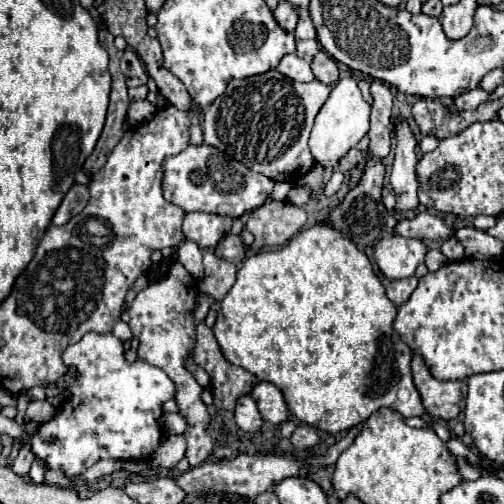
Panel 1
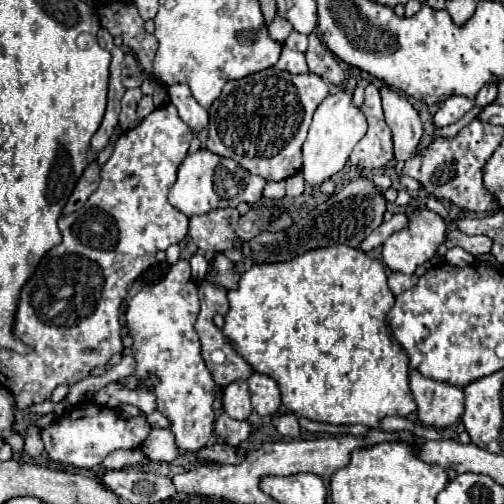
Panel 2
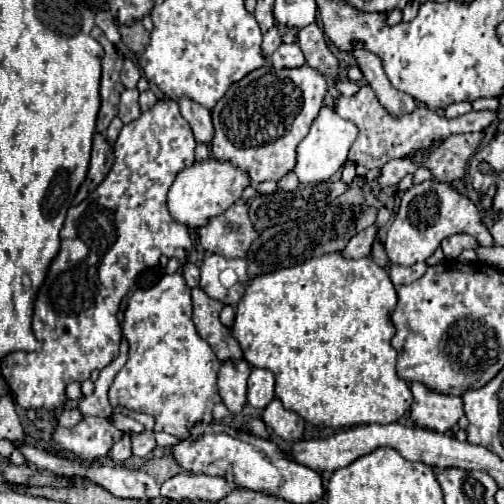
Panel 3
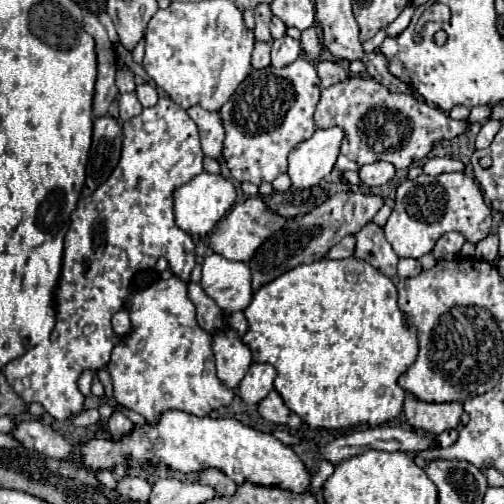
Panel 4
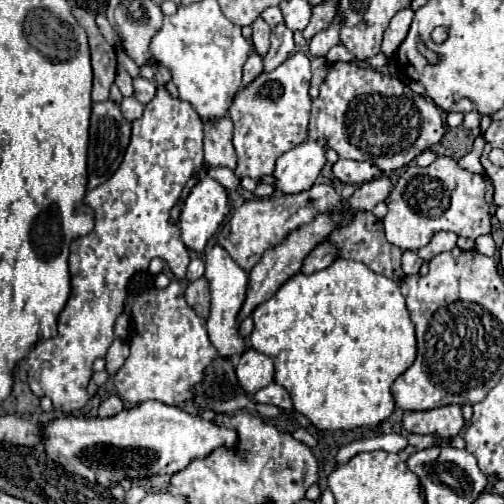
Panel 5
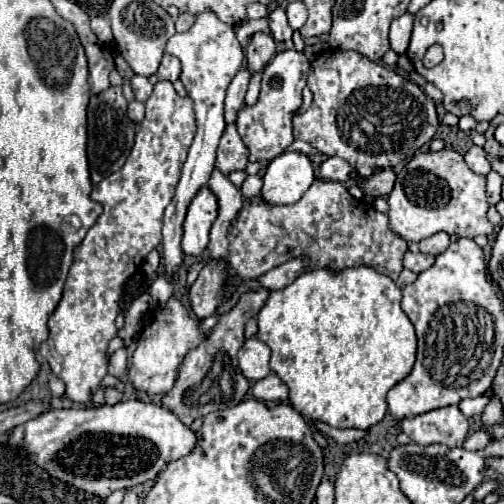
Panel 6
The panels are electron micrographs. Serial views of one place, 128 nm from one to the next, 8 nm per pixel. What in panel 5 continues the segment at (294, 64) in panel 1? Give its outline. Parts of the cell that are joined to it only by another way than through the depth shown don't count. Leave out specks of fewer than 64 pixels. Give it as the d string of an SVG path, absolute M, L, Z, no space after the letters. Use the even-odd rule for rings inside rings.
M278 24L276 28L272 28L270 34L270 50L264 56L264 72L272 72L274 68L278 68L292 52L294 52L294 40L292 40L292 30L286 28L286 24Z

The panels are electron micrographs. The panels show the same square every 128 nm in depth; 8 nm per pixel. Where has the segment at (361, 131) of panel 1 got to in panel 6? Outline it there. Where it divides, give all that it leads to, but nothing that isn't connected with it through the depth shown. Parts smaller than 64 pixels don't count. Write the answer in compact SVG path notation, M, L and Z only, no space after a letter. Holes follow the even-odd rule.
M286 152L266 168L262 198L266 204L294 204L314 182L314 170L306 154Z

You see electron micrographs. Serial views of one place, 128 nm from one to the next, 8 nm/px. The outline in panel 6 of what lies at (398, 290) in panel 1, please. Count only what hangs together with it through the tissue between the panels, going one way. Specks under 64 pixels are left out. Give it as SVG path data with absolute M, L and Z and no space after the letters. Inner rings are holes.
M406 252L406 256L404 256L404 268L412 270L416 274L428 270L432 264L434 264L434 256L428 256L428 254L412 254L412 252Z

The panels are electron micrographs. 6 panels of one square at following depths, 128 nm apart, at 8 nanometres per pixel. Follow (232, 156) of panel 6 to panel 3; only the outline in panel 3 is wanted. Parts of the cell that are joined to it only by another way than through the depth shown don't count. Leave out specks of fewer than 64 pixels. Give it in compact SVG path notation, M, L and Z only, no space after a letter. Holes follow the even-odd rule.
M180 98L178 104L180 104L182 116L190 122L190 126L194 130L196 142L210 144L212 142L212 132L214 132L210 110L204 108L204 106L200 106L200 104L196 104L196 102L192 102L190 98Z

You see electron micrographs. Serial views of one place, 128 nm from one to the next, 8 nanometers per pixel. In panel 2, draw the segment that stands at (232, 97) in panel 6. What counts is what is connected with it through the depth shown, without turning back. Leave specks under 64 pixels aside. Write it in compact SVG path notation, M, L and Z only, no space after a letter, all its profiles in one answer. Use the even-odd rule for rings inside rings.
M276 16L274 22L268 26L268 36L272 36L272 40L276 40L280 44L290 36L290 32L292 32L292 26L282 16Z

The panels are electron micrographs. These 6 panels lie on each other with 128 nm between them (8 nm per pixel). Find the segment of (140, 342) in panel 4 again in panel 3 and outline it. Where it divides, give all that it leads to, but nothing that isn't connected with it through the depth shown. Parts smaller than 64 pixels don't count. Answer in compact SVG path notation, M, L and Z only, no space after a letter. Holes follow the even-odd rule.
M174 272L170 276L166 274L156 286L148 290L136 290L128 298L126 316L122 322L122 338L128 342L128 360L110 386L108 396L112 406L124 406L134 412L150 414L156 418L156 432L164 430L180 440L188 436L188 428L194 422L212 422L212 408L222 400L216 386L220 360L212 352L212 346L202 340L194 328L190 288L184 284L180 272Z

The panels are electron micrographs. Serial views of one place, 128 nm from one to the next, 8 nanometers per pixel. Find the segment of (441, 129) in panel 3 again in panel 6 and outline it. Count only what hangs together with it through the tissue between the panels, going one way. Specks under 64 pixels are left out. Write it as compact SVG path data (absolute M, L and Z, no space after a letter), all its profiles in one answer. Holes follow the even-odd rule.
M328 50L320 52L310 62L308 88L314 94L312 106L292 120L294 138L310 142L320 154L340 156L348 160L348 164L358 172L358 178L368 178L376 168L392 168L402 162L406 156L410 158L416 150L426 146L438 130L438 116L434 108L434 100L430 100L414 82L386 68L384 64L376 64L366 56L360 56L352 50ZM342 134L354 134L354 146Z

